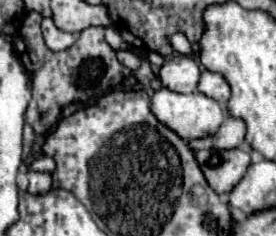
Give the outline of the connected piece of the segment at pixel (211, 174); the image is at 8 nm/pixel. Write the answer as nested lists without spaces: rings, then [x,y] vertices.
[[[228,149],[228,151],[196,151],[196,161],[208,181],[208,185],[216,193],[230,193],[234,185],[244,177],[250,165],[250,153],[244,149]]]

